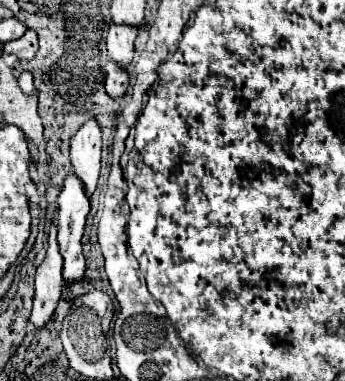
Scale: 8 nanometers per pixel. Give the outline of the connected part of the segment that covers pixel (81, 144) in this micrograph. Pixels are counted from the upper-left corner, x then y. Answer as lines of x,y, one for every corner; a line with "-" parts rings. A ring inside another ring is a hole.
88,120
72,138
70,160
72,172
82,180
84,192
90,198
100,174
100,126
96,120

